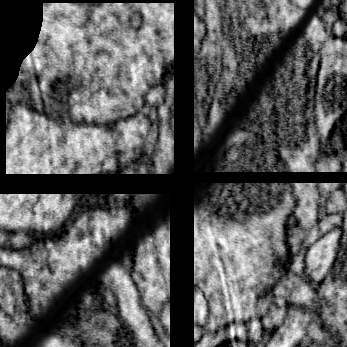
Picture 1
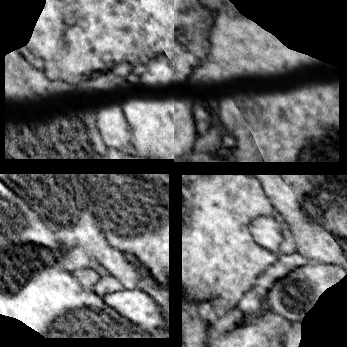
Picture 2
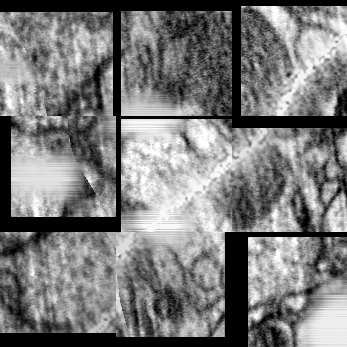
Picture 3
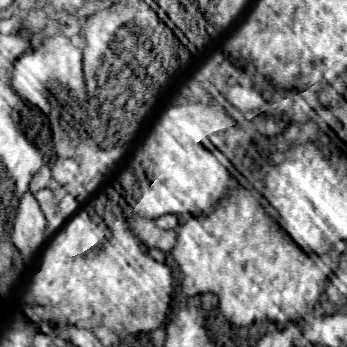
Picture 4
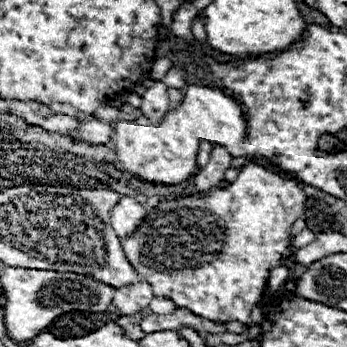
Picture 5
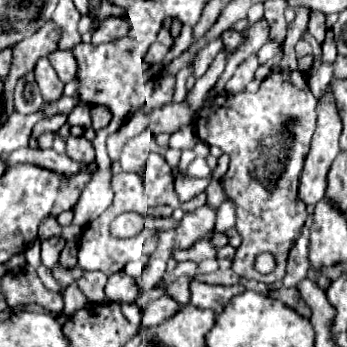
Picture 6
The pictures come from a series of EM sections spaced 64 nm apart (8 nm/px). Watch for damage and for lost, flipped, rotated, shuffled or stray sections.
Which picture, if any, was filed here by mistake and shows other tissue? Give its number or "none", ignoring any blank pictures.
6

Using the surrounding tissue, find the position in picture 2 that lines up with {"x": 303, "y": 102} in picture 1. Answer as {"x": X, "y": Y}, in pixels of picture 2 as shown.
{"x": 31, "y": 194}

